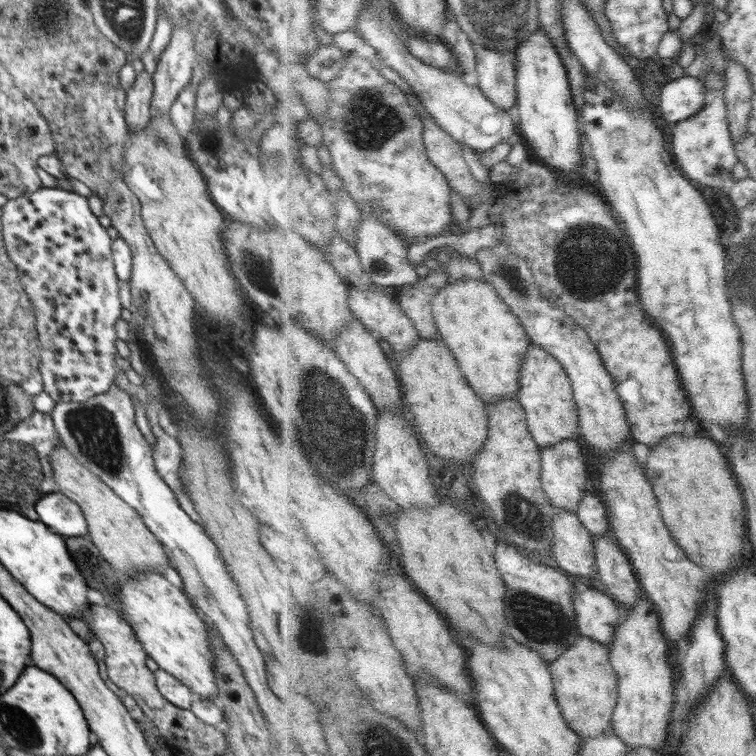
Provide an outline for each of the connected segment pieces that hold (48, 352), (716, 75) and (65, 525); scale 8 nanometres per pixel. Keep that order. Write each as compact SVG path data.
M42 186L34 192L8 199L2 212L2 242L15 264L22 287L34 308L43 359L39 370L43 390L57 403L77 403L105 393L119 372L114 357L118 356L115 322L121 318L118 278L111 252L112 238L94 216L88 198L74 191Z
M714 70L710 71L706 78L707 87L715 94L715 99L709 100L706 108L699 115L693 116L688 120L677 123L677 127L673 130L673 152L677 157L680 168L685 175L696 185L706 185L716 190L726 190L726 178L732 178L732 168L736 162L736 154L732 150L732 133L728 134L729 120L726 120L726 75L725 72Z
M58 491L43 496L35 504L35 512L48 528L64 537L85 536L88 532L83 510Z

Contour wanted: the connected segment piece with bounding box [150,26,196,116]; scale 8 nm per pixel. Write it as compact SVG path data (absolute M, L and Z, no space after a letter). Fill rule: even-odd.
M173 26L171 41L153 75L153 97L150 105L151 116L161 112L169 115L171 104L192 78L196 62L194 39L191 31Z

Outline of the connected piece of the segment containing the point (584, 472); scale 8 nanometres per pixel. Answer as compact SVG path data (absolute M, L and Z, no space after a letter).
M569 438L555 446L547 446L543 449L543 485L549 492L548 496L553 504L561 510L569 510L578 513L581 510L582 496L588 492L588 462L586 454L580 446L580 441Z

